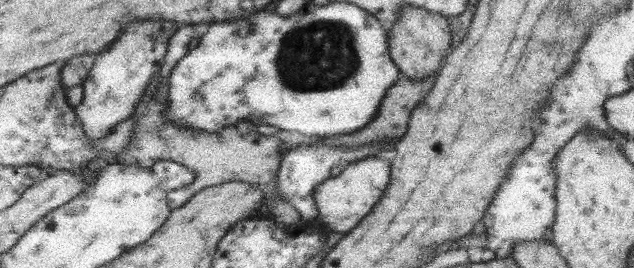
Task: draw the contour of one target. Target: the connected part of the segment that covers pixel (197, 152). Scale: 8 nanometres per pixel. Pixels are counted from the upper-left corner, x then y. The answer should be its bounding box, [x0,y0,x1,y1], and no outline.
[117,74,301,225]

